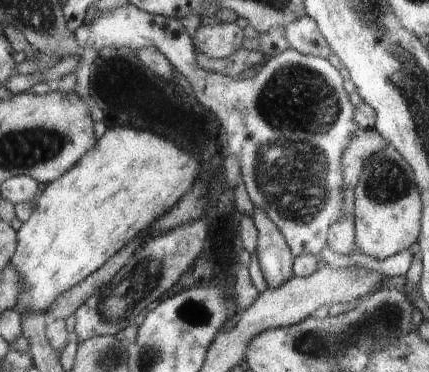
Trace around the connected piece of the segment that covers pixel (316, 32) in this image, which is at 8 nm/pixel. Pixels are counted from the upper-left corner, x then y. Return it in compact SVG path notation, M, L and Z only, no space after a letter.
M305 16L289 23L284 31L290 46L304 55L322 56L327 59L332 54L329 44L311 17Z

